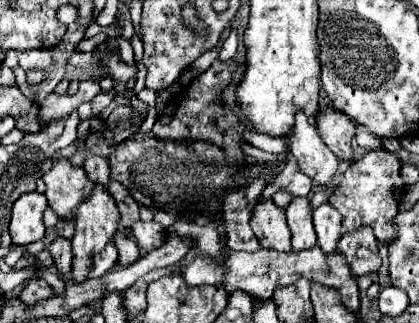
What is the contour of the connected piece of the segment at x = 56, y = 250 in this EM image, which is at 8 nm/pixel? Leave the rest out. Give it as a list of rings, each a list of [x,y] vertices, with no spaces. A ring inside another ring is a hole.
[[[57,236],[49,248],[47,248],[55,260],[55,266],[59,268],[59,274],[65,276],[69,270],[71,270],[71,260],[73,260],[73,254],[71,254],[71,240],[67,238],[61,238]]]

